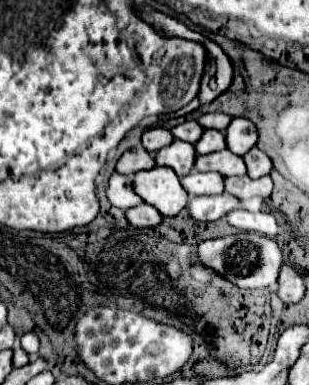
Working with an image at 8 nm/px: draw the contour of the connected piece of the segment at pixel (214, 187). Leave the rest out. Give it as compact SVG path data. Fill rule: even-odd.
M193 170L185 178L181 178L183 188L189 196L211 196L223 194L225 190L225 176L219 172L197 172Z

